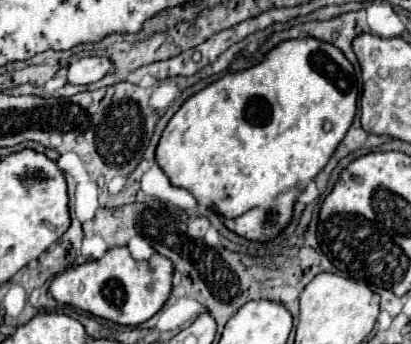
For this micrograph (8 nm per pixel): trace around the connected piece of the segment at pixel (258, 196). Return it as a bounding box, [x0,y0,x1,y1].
[157,38,359,240]

